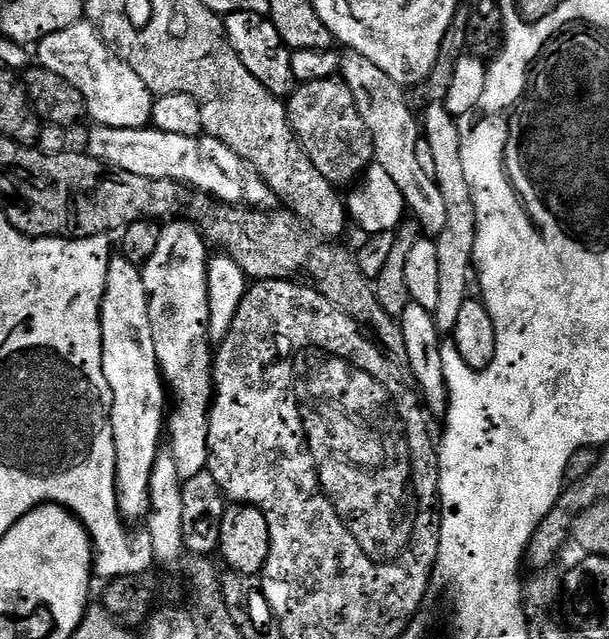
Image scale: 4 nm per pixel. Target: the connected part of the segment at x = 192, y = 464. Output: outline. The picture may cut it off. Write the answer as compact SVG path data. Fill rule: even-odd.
M175 219L165 223L158 230L158 234L159 238L158 242L155 244L154 253L152 253L152 256L150 256L150 260L144 263L141 269L141 274L143 276L144 287L146 287L146 292L148 294L150 326L151 332L153 333L156 362L160 366L161 377L164 379L165 385L170 393L171 408L173 406L172 415L169 413L166 418L166 446L171 453L172 459L174 460L174 468L178 470L178 476L181 478L181 480L187 480L193 478L194 476L198 476L198 472L208 469L208 416L212 413L212 401L215 393L215 382L212 378L214 352L212 347L210 348L208 344L208 342L210 343L210 331L208 329L208 322L210 320L208 298L208 264L210 260L210 253L208 254L206 250L208 249L208 244L206 241L204 241L203 234L201 234L200 230L197 229L192 222L185 219Z

